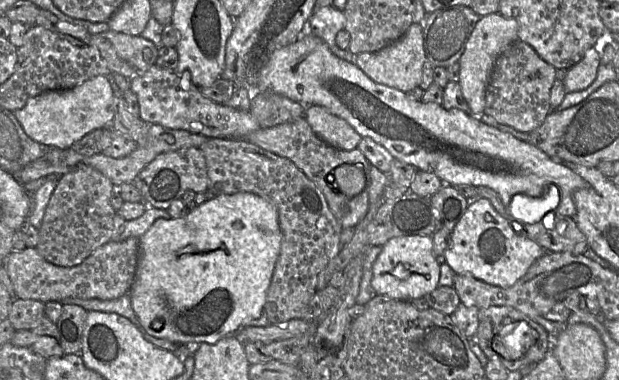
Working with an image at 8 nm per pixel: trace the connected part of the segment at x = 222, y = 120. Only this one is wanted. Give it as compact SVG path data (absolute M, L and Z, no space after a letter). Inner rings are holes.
M152 65L142 75L129 80L130 89L136 95L139 104L139 118L148 125L158 124L169 129L186 130L206 138L243 139L260 129L252 112L218 104L206 98L199 87L188 76L182 76Z

